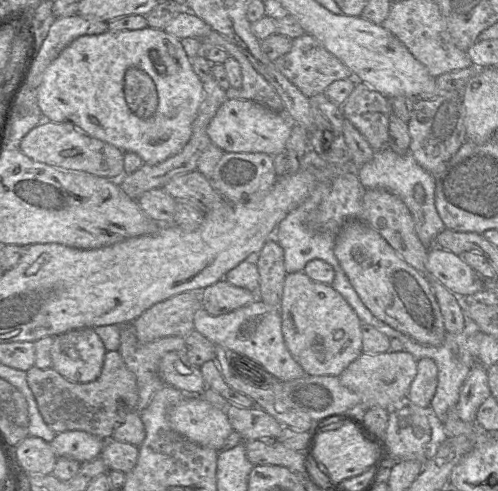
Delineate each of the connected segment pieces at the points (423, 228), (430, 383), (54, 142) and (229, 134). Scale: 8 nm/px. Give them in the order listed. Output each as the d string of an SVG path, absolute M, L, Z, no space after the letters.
M389 147L374 151L373 158L357 169L357 176L365 189L384 189L399 197L411 213L422 244L427 249L435 246L436 236L446 227L435 207L434 176L418 164L411 152L400 155Z
M417 359L417 373L410 385L405 402L421 408L429 408L436 391L437 378L437 365L432 359Z
M43 119L21 139L19 150L31 160L55 168L83 171L110 180L118 180L124 173L123 151L88 136L69 123L54 123Z
M226 100L207 127L211 144L224 153L265 153L275 156L285 151L291 134L292 122L278 113L251 100Z

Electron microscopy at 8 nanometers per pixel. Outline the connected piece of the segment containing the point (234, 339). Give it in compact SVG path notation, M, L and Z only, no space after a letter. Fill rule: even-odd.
M259 298L220 316L211 316L203 308L199 308L194 313L193 327L215 346L225 347L250 358L281 382L296 380L306 375L285 345L280 310L264 303Z

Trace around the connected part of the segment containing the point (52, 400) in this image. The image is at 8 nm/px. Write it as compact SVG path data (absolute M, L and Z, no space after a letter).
M118 350L106 352L100 376L89 383L72 383L53 368L39 369L35 366L26 372L26 380L45 424L56 434L84 431L109 441L125 415L137 411L136 377L128 370Z

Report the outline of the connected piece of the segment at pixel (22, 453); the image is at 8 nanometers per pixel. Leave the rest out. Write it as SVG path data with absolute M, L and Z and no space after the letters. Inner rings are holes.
M33 436L16 446L16 455L24 473L29 475L50 475L57 461L50 443Z

